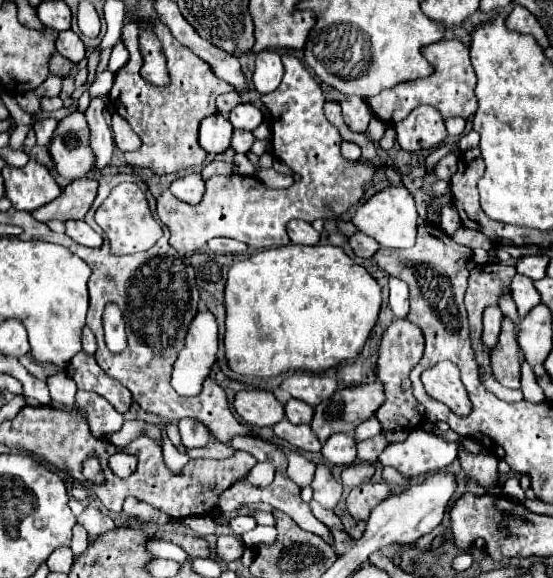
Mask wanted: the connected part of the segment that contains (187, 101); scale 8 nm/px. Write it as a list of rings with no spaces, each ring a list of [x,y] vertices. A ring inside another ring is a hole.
[[[134,18],[122,28],[122,44],[130,52],[130,60],[114,74],[114,86],[108,94],[108,100],[112,108],[128,120],[132,130],[142,140],[142,146],[138,150],[126,152],[126,162],[130,166],[150,168],[154,174],[160,176],[188,170],[204,162],[206,152],[198,144],[198,126],[206,116],[216,114],[216,98],[224,92],[232,92],[234,86],[216,78],[214,72],[210,72],[210,66],[198,60],[198,56],[194,56],[194,52],[190,52],[186,46],[182,46],[160,20],[154,20],[152,26],[162,40],[172,84],[166,88],[158,88],[142,80],[142,56],[138,52],[138,18]]]

